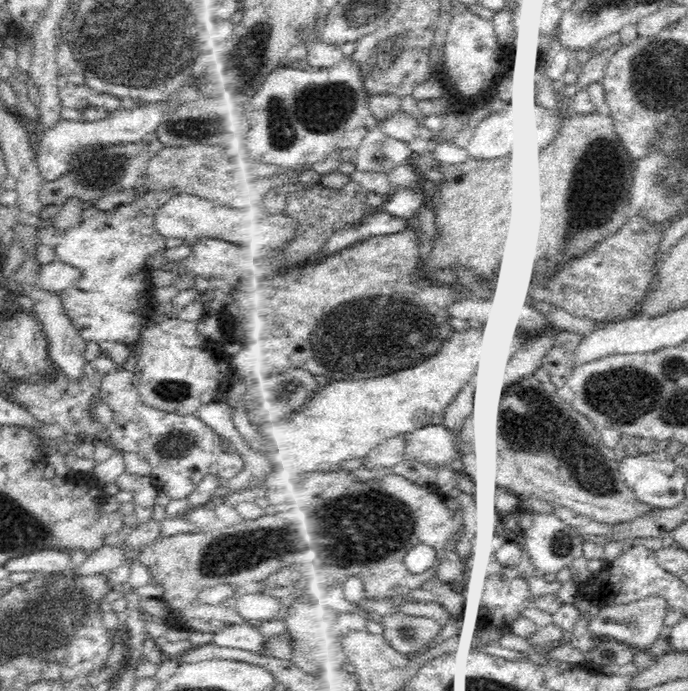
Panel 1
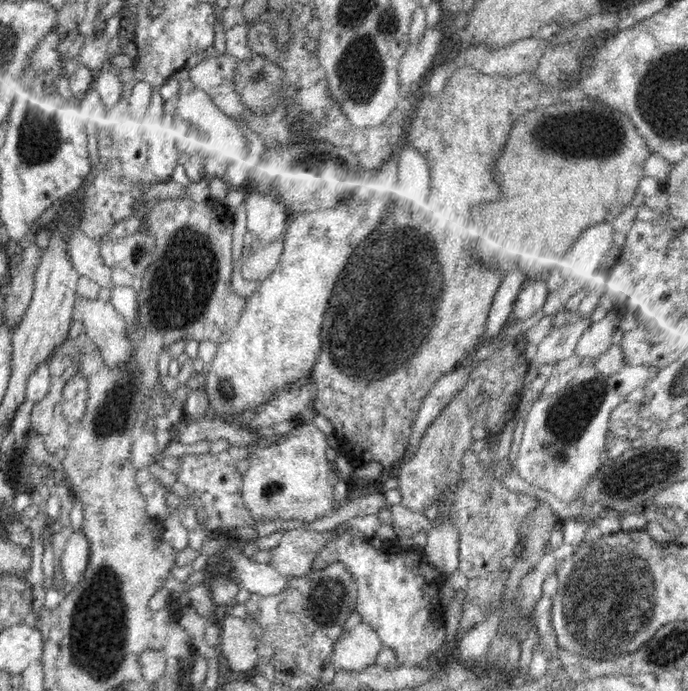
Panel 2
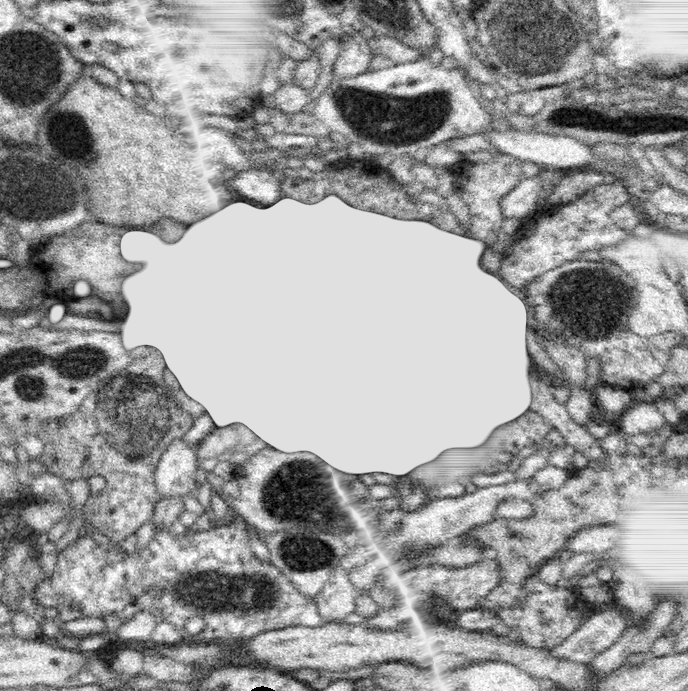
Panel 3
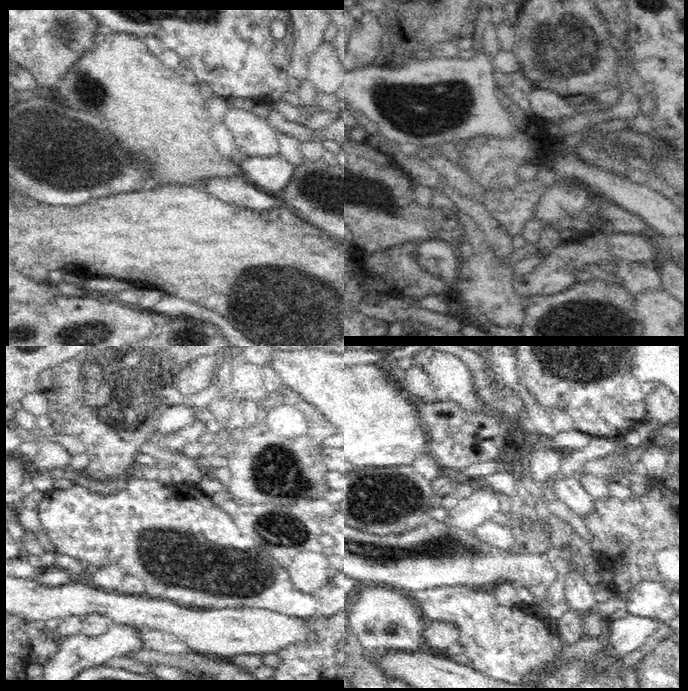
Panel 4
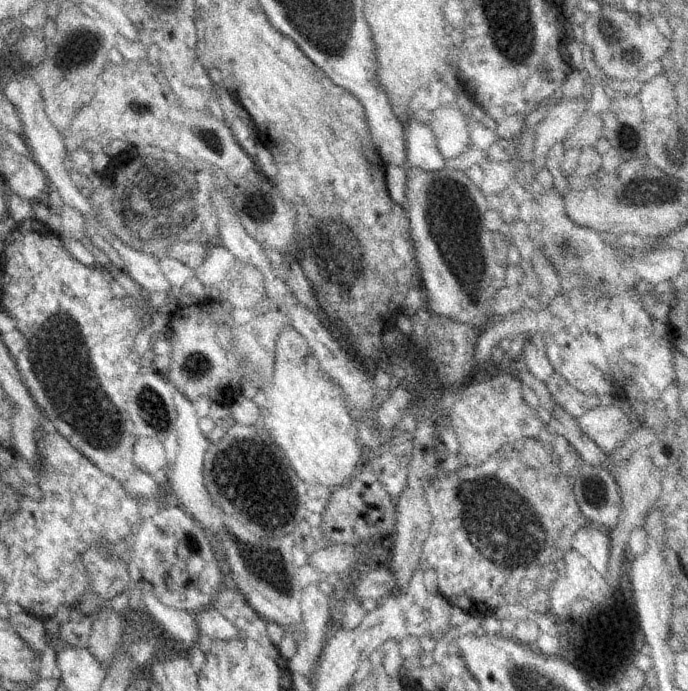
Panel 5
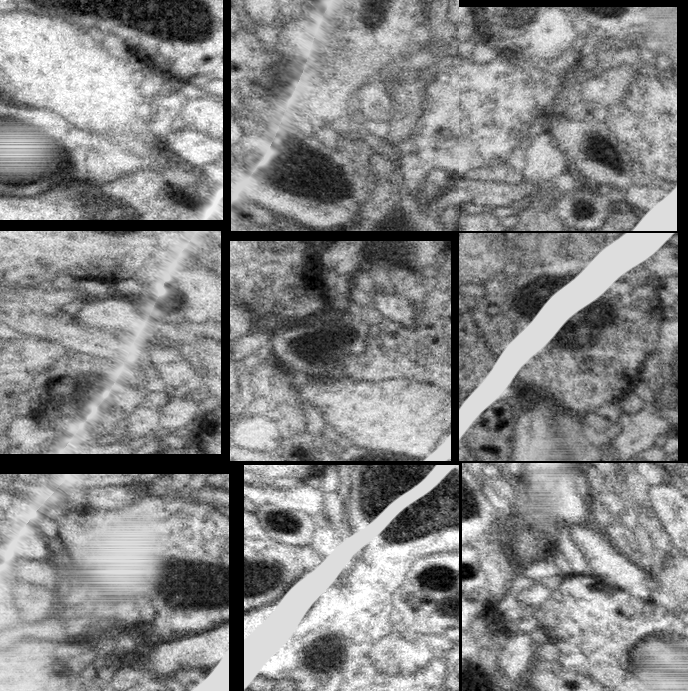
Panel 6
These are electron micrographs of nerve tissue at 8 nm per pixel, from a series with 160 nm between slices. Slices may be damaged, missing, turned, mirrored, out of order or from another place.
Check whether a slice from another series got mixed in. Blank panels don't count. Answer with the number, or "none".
none

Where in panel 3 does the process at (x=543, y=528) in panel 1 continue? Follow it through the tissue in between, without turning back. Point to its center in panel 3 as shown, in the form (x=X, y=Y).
(x=176, y=474)

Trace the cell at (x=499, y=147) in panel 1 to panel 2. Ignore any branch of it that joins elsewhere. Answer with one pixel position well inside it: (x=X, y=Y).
(x=588, y=253)

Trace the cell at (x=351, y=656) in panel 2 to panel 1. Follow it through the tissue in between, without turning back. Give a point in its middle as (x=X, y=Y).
(x=56, y=276)

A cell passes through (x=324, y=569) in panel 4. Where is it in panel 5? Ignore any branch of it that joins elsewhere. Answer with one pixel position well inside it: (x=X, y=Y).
(x=148, y=457)

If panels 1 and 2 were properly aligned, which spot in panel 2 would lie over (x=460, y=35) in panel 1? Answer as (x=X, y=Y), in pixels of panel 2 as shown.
(x=676, y=297)

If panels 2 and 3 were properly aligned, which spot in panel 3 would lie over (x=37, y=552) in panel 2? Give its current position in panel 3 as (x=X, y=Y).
(x=623, y=586)

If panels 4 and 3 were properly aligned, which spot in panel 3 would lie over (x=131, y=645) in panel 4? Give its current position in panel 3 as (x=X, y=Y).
(x=166, y=685)

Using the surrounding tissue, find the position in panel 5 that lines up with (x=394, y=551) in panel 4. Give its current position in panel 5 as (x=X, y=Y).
(x=226, y=528)

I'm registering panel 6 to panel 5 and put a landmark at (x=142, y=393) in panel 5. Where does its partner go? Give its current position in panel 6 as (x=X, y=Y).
(x=278, y=529)

